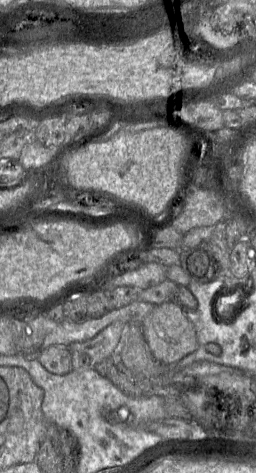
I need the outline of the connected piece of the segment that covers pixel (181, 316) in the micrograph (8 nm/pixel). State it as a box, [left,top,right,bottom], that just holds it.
[141,301,197,364]

